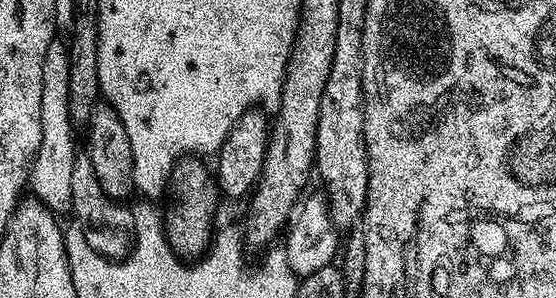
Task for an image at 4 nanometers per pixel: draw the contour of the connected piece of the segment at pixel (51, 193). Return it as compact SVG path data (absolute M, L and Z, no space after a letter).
M70 61L62 64L62 100L56 100L56 94L40 94L40 150L36 150L34 167L30 169L28 188L42 201L45 208L55 214L69 213L72 202L72 166L76 149L74 149L74 132L70 119Z

